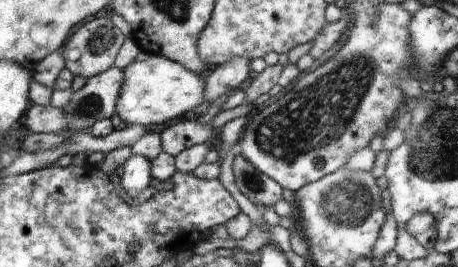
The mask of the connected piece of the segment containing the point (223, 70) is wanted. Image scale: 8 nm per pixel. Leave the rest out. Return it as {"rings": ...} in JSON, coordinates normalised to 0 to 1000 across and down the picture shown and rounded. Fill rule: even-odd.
{"rings":[[[513,213],[511,225],[493,228],[467,255],[452,288],[450,348],[443,363],[445,404],[478,363],[496,356],[500,341],[535,322],[552,285],[544,240],[546,221]]]}

